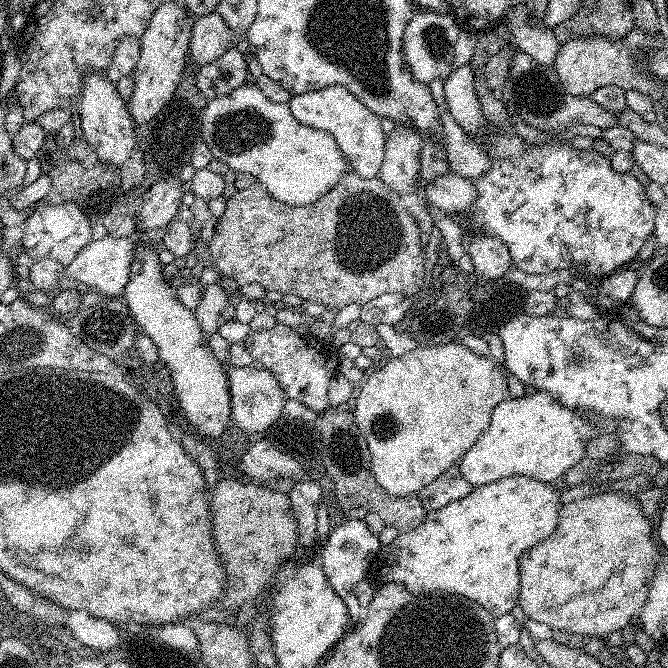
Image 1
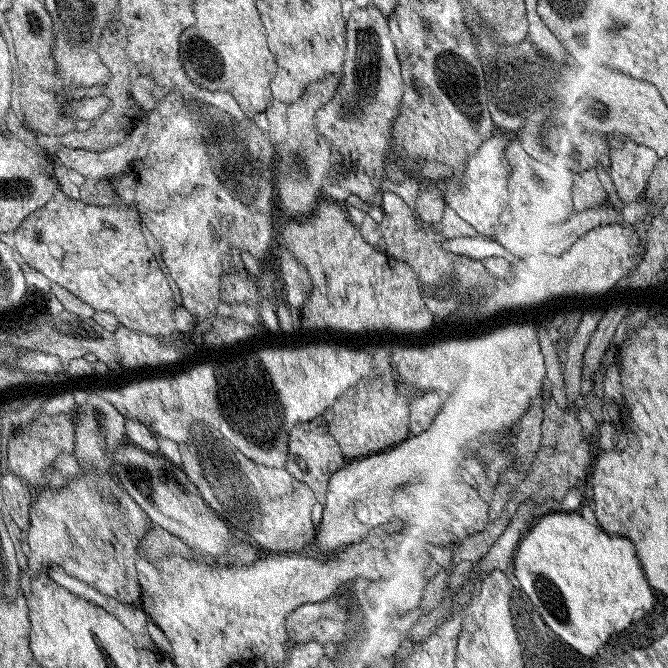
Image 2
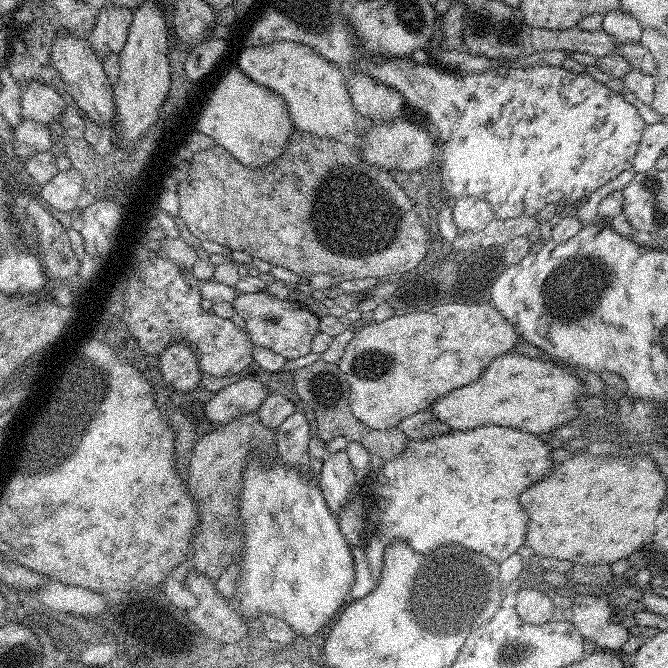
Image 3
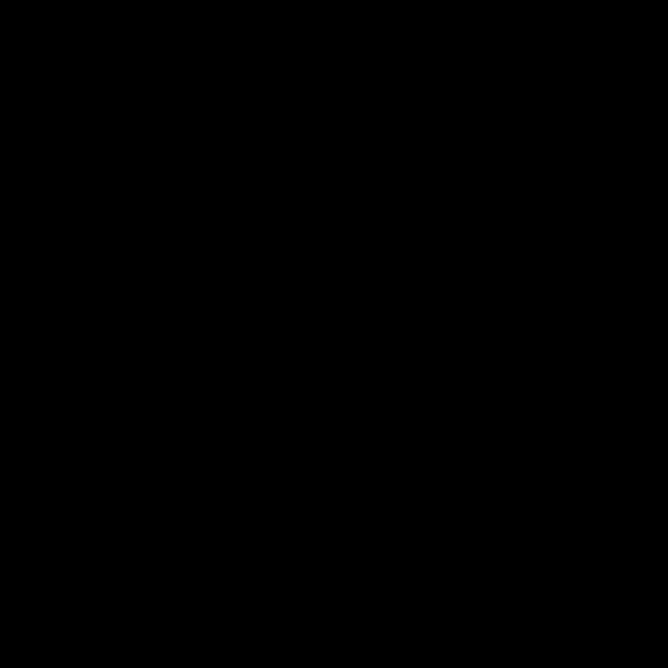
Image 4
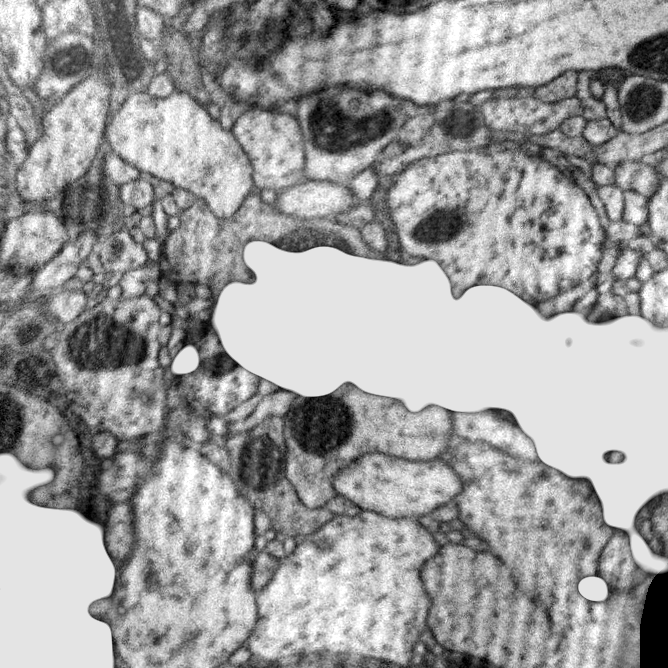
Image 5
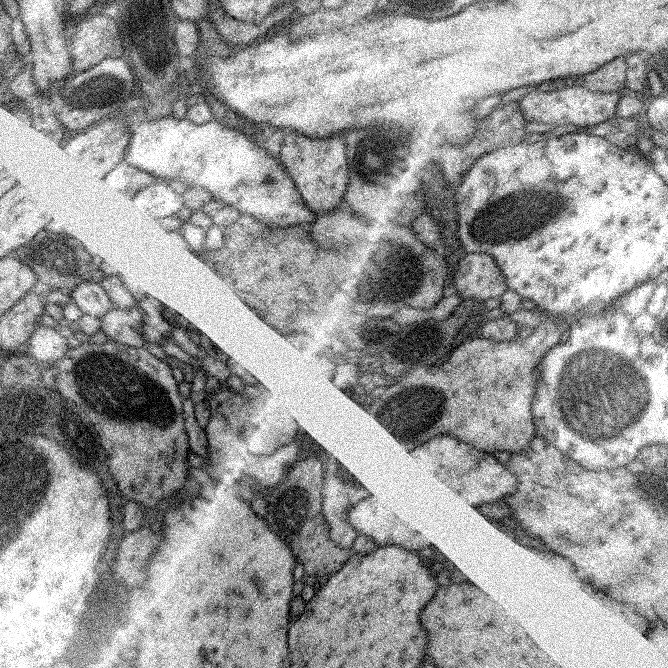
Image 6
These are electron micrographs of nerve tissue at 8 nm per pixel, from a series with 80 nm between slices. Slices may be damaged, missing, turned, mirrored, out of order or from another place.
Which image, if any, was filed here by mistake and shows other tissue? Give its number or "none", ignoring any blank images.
2

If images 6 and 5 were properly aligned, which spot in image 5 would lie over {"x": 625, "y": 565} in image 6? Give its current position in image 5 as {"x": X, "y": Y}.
{"x": 538, "y": 572}

